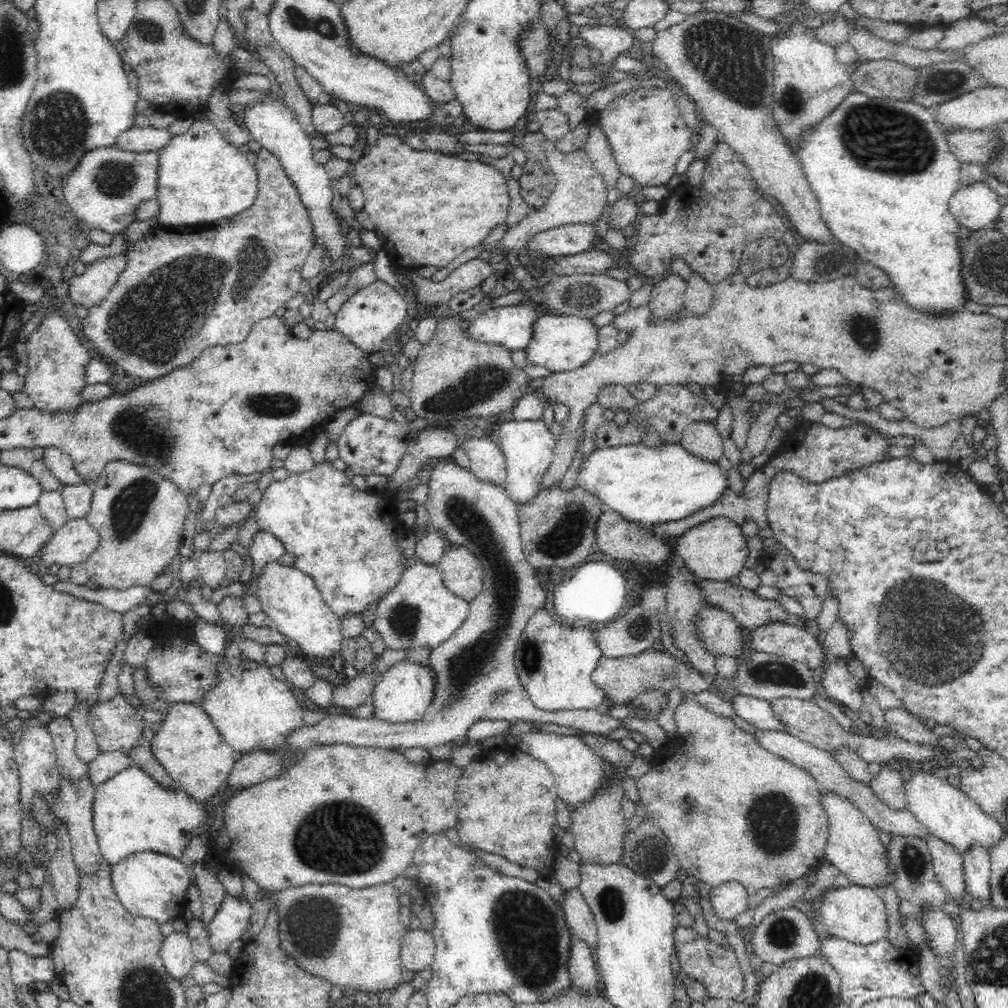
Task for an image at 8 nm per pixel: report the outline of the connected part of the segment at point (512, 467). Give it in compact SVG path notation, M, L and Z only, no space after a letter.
M504 418L496 421L496 424L498 442L505 454L507 468L507 477L502 487L516 506L518 503L528 506L530 502L534 502L536 494L540 492L539 484L553 459L556 439L542 418L525 421Z

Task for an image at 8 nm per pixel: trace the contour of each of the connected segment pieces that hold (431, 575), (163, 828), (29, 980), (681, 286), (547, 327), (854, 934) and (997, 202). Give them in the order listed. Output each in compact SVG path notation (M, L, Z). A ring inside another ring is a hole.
M412 558L402 574L402 579L378 603L373 626L392 650L427 648L432 650L449 640L466 620L469 603L445 587L443 577L436 565L426 565Z
M125 768L94 791L92 820L99 853L110 865L144 851L180 859L190 840L209 830L206 803L190 798L179 786L174 791L164 789L141 768Z
M8 950L8 954L14 987L28 990L36 982L55 985L59 981L58 967L50 956L28 956L19 950Z
M666 274L654 284L651 291L648 309L655 318L669 320L683 312L687 282L677 274Z
M544 315L536 317L531 329L531 339L525 348L528 364L544 366L552 373L568 372L584 366L596 354L598 327L590 318L574 315Z
M848 885L845 888L829 887L826 892L822 893L820 913L817 918L826 926L829 934L864 946L874 944L888 934L888 915L885 902L877 890L870 887Z
M982 181L970 186L960 186L949 200L949 211L958 221L959 226L966 226L973 232L991 226L999 217L1003 202L996 191Z

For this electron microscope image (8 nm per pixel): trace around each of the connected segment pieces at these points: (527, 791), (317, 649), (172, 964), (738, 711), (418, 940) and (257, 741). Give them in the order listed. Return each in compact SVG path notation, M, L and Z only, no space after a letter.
M516 746L508 750L498 748L496 756L496 760L488 756L479 762L473 761L462 771L455 794L459 810L456 831L461 838L461 844L466 844L466 848L477 848L478 852L504 856L512 864L537 870L539 874L548 874L553 870L555 855L561 850L552 833L552 826L556 823L556 801L559 798L552 771L546 764L520 751Z
M271 561L258 579L256 595L261 602L261 608L270 617L271 624L277 631L289 640L298 643L305 659L327 660L341 652L344 637L341 632L340 619L322 600L322 595L314 586L314 581L298 569L280 565Z
M184 930L184 932L174 931L164 938L160 948L159 955L166 973L170 974L170 977L180 984L190 975L190 970L194 966L192 952L188 930Z
M738 695L733 696L730 701L733 713L750 722L754 728L761 731L785 732L785 724L777 717L767 700L756 696Z
M430 929L407 931L400 948L400 961L404 970L414 973L429 970L434 956L435 942Z
M220 657L215 666L217 683L198 703L222 738L242 755L254 749L274 751L285 745L290 731L303 724L306 704L300 694L276 671L253 658Z

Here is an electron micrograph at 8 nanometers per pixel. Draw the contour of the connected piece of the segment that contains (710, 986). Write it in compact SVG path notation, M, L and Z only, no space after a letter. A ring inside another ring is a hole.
M678 924L674 929L674 946L681 973L692 974L692 978L702 982L710 998L736 998L744 992L746 980L738 965L736 954L730 946L724 948L708 936L701 936L693 928L684 928Z

